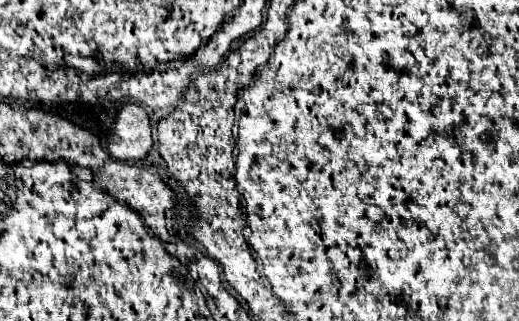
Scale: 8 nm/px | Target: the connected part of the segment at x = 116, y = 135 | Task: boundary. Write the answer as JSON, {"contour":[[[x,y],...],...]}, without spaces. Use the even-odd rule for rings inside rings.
{"contour":[[[137,104],[121,106],[113,124],[113,134],[107,136],[109,154],[117,160],[139,160],[149,152],[151,144],[147,112]]]}

